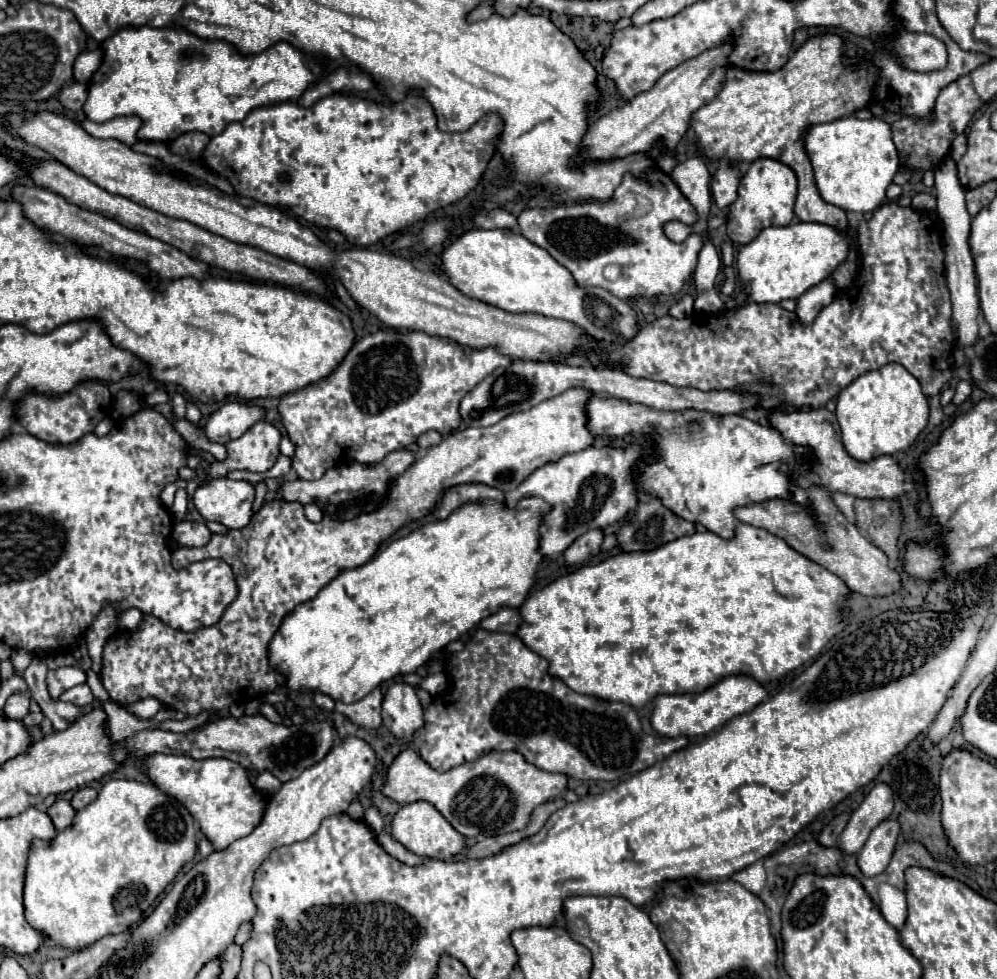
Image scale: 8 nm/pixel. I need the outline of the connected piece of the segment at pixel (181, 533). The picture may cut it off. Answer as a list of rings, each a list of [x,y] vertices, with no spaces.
[[[189,520],[175,524],[171,536],[181,546],[189,546],[189,548],[201,548],[211,540],[211,532],[205,526],[205,522],[189,522]]]

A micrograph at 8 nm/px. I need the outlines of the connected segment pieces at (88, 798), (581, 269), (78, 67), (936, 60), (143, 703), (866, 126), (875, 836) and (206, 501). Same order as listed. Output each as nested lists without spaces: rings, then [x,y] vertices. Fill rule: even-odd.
[[[81,788],[81,790],[75,792],[71,804],[73,804],[75,810],[83,810],[83,808],[85,808],[87,804],[91,804],[95,798],[97,798],[97,790],[95,790],[95,788]]]
[[[651,168],[645,172],[645,178],[637,178],[627,172],[613,198],[607,202],[591,200],[553,208],[527,208],[519,214],[519,228],[527,240],[547,250],[561,266],[565,266],[577,284],[601,286],[617,298],[627,300],[639,296],[651,298],[659,294],[677,294],[693,274],[703,238],[691,234],[681,244],[671,242],[665,236],[663,226],[673,220],[693,224],[697,222],[697,212],[669,174]],[[633,194],[647,194],[647,198],[653,202],[649,214],[631,218],[635,208]],[[609,266],[615,266],[619,276],[609,278]]]
[[[101,48],[97,50],[85,50],[77,56],[75,66],[73,66],[73,76],[77,82],[87,84],[89,78],[93,76],[93,72],[99,68],[101,64]]]
[[[909,34],[897,40],[897,52],[905,56],[905,68],[917,72],[931,72],[945,68],[947,50],[941,40],[931,34]]]
[[[145,698],[145,700],[139,700],[135,704],[123,704],[131,714],[139,716],[139,718],[145,718],[145,720],[151,720],[159,708],[163,706],[159,700],[153,700],[153,698]]]
[[[843,116],[833,122],[827,122],[827,124],[809,126],[803,140],[805,140],[805,152],[813,164],[815,184],[825,202],[839,206],[843,210],[851,210],[851,212],[873,212],[875,208],[879,208],[883,204],[885,190],[893,182],[893,176],[899,170],[897,148],[891,140],[887,122],[883,122],[881,118],[859,120],[855,116]]]
[[[885,820],[871,830],[861,854],[857,856],[857,864],[863,876],[873,878],[887,868],[891,854],[895,850],[897,836],[899,836],[899,828],[895,820]]]
[[[213,478],[201,482],[191,500],[205,522],[215,520],[227,528],[245,528],[251,520],[255,488],[245,480]]]

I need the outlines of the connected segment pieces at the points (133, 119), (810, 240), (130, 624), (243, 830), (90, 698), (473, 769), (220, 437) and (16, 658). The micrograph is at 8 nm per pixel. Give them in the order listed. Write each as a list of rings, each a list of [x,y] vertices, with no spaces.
[[[121,116],[121,118],[113,118],[105,124],[95,124],[91,120],[81,120],[79,126],[89,132],[91,136],[97,138],[117,138],[123,144],[133,146],[137,142],[137,132],[141,127],[141,119],[137,116]]]
[[[795,222],[795,224],[791,224],[791,226],[781,226],[781,228],[777,228],[777,226],[771,226],[771,228],[765,228],[753,242],[749,242],[749,244],[745,244],[741,250],[739,250],[739,256],[737,256],[737,270],[739,270],[739,284],[743,286],[741,288],[741,294],[745,294],[747,296],[747,300],[745,302],[757,302],[757,304],[761,304],[761,302],[773,302],[773,304],[779,304],[781,300],[791,300],[791,298],[799,298],[803,292],[807,292],[811,286],[815,286],[815,284],[819,284],[821,280],[825,280],[825,278],[829,278],[831,274],[833,274],[833,270],[847,258],[847,252],[849,252],[849,238],[847,236],[843,236],[843,234],[839,234],[835,228],[829,228],[829,226],[825,226],[825,224],[809,224],[809,222]]]
[[[135,608],[125,610],[119,615],[119,624],[122,628],[135,630],[143,621],[143,613]]]
[[[151,754],[145,756],[143,766],[147,766],[149,780],[167,796],[173,796],[189,808],[191,816],[199,822],[201,832],[213,844],[215,852],[223,852],[239,838],[251,834],[253,828],[259,826],[267,798],[257,792],[253,782],[249,780],[247,770],[227,758],[209,758],[209,760],[193,760],[183,754]]]
[[[79,684],[67,692],[63,692],[63,696],[59,700],[65,700],[65,702],[71,702],[71,704],[77,704],[77,706],[89,706],[91,702],[95,702],[97,698],[93,696],[91,688],[87,684]]]
[[[403,746],[387,772],[383,792],[401,804],[417,800],[431,802],[463,836],[497,836],[523,830],[535,806],[563,796],[565,790],[567,776],[541,772],[539,768],[533,768],[533,764],[525,764],[525,758],[517,752],[491,752],[473,764],[461,764],[449,772],[437,772],[421,760],[413,746]]]
[[[229,402],[229,404],[221,406],[217,412],[213,412],[213,416],[209,416],[203,430],[211,442],[225,444],[225,442],[245,434],[263,416],[265,416],[265,410],[259,406]]]
[[[14,649],[10,659],[11,662],[17,672],[17,674],[21,675],[23,670],[28,667],[30,662],[32,661],[34,655],[32,652],[23,649]]]

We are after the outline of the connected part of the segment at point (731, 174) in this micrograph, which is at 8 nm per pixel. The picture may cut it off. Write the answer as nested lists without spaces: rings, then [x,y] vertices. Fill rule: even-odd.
[[[721,164],[719,170],[717,170],[717,174],[711,180],[713,202],[721,210],[725,210],[737,198],[737,186],[739,186],[737,168],[735,166],[729,166],[729,164]]]

